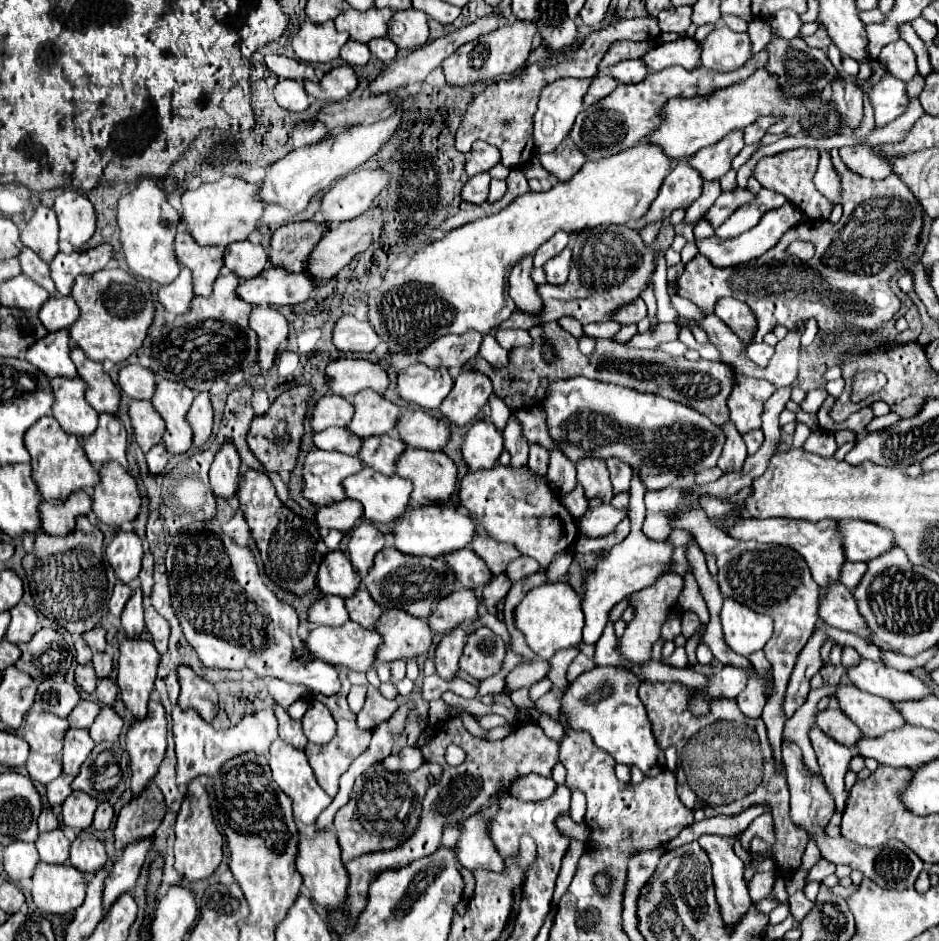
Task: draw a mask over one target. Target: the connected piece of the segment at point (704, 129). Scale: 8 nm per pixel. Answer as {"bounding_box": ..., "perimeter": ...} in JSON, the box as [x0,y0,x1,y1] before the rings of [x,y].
{"bounding_box":[647,68,841,160],"perimeter":[[[759,68],[745,82],[717,90],[705,98],[699,98],[699,96],[673,98],[665,104],[663,110],[665,110],[663,114],[667,116],[665,122],[647,140],[661,146],[665,154],[671,156],[673,160],[687,158],[703,146],[717,144],[729,132],[743,130],[761,116],[799,118],[801,130],[811,134],[813,138],[831,136],[833,132],[841,130],[841,124],[837,124],[837,112],[833,112],[831,100],[825,100],[821,94],[809,94],[805,98],[785,98],[783,88],[777,84],[777,76],[769,74],[765,68]]]}

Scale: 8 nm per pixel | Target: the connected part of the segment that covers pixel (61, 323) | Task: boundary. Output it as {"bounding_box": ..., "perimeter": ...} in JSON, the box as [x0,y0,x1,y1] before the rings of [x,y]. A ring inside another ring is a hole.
{"bounding_box":[39,296,79,332],"perimeter":[[[53,296],[49,298],[41,310],[39,318],[49,332],[71,328],[79,318],[79,308],[71,296]]]}

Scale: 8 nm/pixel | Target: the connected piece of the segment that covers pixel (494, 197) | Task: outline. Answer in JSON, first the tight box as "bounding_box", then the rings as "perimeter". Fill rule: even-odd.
{"bounding_box":[487,179,507,203],"perimeter":[[[492,179],[490,183],[487,201],[489,203],[494,203],[500,200],[504,196],[506,189],[507,189],[506,181]]]}

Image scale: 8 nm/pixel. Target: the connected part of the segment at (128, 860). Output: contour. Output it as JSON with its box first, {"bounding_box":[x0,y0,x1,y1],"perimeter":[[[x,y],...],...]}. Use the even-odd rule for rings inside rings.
{"bounding_box":[103,838,151,914],"perimeter":[[[149,838],[141,840],[137,844],[131,844],[129,848],[125,848],[123,856],[117,862],[113,862],[113,866],[109,868],[109,876],[105,878],[105,890],[103,890],[105,914],[121,894],[133,890],[135,880],[139,876],[139,870],[145,862],[149,844],[151,844]]]}

